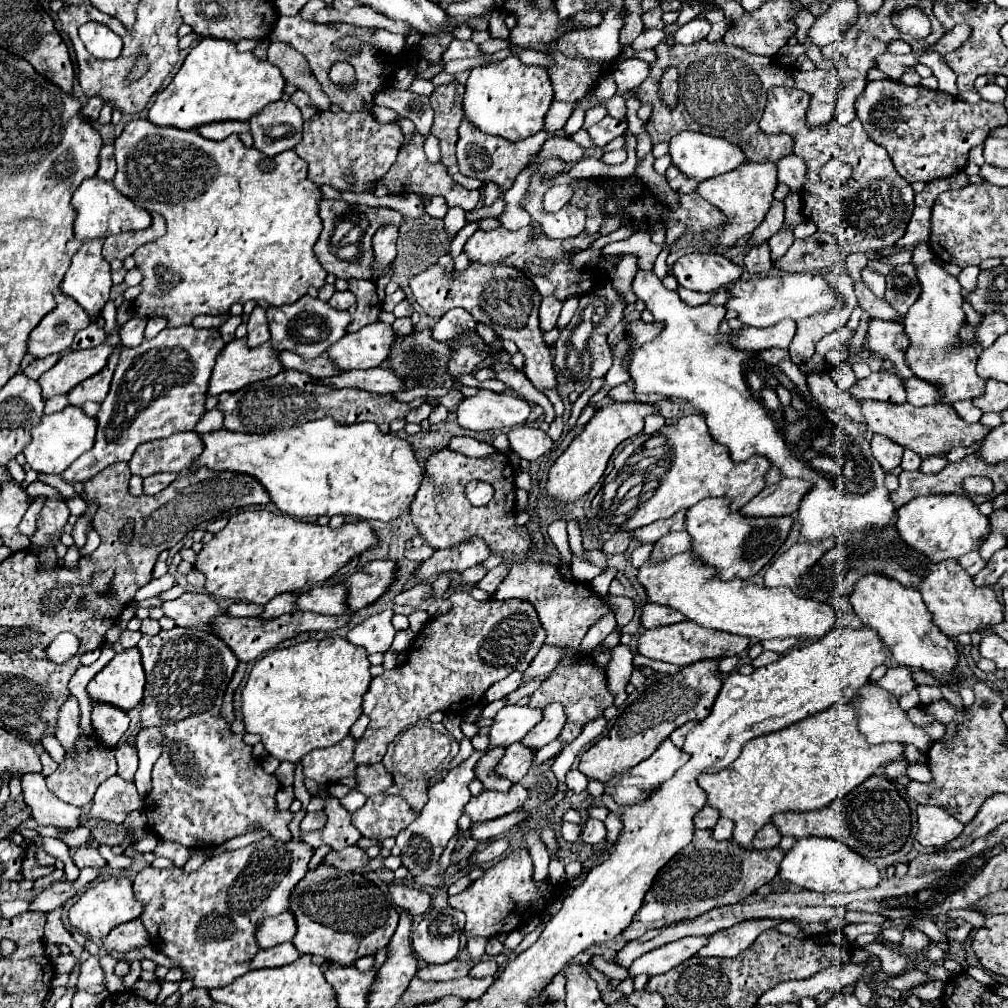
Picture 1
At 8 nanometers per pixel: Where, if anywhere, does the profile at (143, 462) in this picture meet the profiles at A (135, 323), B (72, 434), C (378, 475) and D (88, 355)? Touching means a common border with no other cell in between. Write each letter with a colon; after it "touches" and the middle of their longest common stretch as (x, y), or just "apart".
A: apart
B: apart
C: touches (199, 453)
D: apart

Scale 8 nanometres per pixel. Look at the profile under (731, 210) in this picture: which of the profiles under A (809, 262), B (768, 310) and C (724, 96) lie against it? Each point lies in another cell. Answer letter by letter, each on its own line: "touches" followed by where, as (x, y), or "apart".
A: apart
B: apart
C: touches (761, 162)

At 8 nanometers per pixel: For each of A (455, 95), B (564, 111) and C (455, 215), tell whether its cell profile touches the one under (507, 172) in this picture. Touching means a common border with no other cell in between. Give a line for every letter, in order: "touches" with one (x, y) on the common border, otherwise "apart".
A: touches (456, 158)
B: touches (550, 132)
C: apart

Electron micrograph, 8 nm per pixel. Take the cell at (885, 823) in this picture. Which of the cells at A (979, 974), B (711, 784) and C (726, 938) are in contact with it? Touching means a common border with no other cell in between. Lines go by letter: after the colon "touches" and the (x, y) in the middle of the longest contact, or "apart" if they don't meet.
A: apart
B: touches (826, 804)
C: apart

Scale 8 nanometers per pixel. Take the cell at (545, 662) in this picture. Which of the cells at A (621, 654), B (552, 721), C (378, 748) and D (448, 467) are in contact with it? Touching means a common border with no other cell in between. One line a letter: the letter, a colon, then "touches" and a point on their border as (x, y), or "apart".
A: apart
B: apart
C: touches (533, 658)
D: touches (559, 646)

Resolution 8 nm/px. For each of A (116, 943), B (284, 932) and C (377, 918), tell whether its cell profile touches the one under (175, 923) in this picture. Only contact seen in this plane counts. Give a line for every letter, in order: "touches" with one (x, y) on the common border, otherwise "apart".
A: touches (145, 930)
B: touches (261, 923)
C: touches (293, 889)

